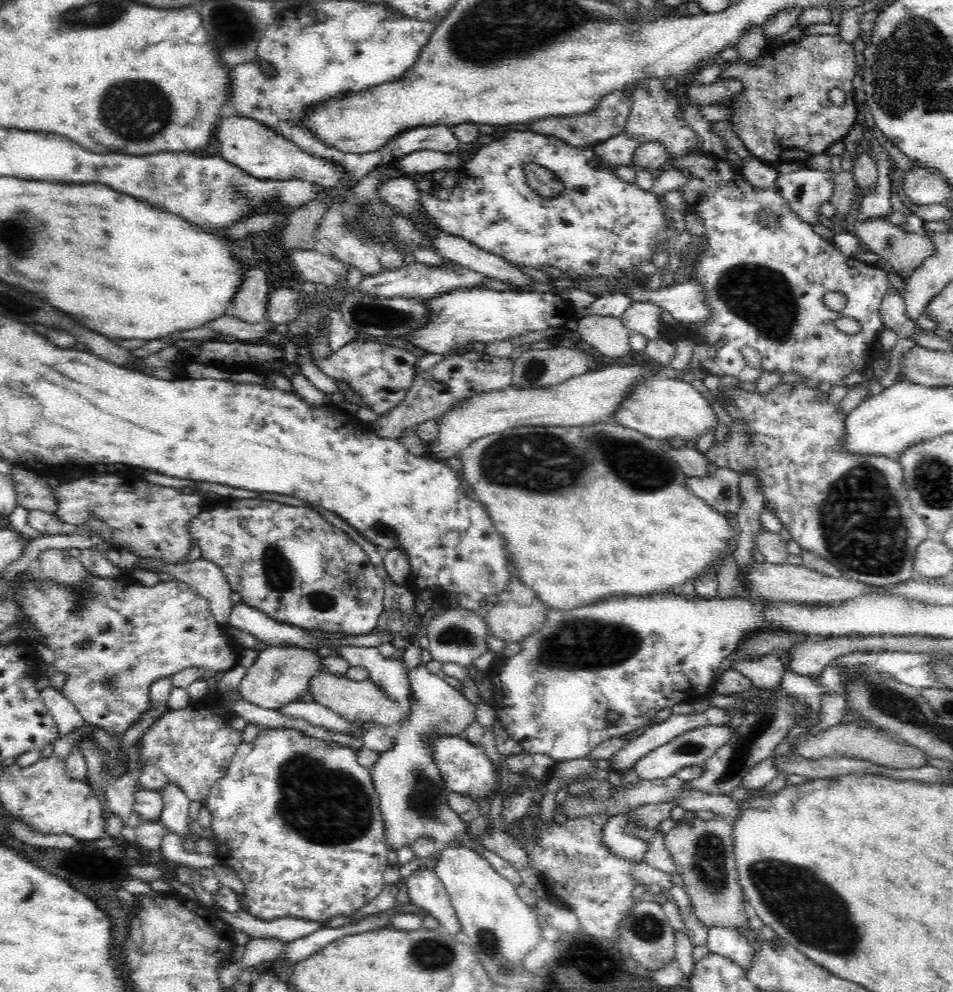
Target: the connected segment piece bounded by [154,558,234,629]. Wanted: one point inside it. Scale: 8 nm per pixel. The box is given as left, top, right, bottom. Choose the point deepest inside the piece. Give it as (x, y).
(204, 577)

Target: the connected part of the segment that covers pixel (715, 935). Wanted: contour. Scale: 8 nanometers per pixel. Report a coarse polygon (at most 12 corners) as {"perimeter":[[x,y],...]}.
{"perimeter":[[709,929],[708,952],[736,961],[745,972],[753,950],[743,932]]}

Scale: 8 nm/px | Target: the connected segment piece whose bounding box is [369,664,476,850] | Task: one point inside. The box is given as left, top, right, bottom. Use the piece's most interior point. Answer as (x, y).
(413, 798)

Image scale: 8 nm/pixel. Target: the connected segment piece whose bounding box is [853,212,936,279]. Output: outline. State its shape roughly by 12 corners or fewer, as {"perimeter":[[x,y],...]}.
{"perimeter":[[853,215],[855,233],[895,274],[910,276],[936,252],[924,232]]}

